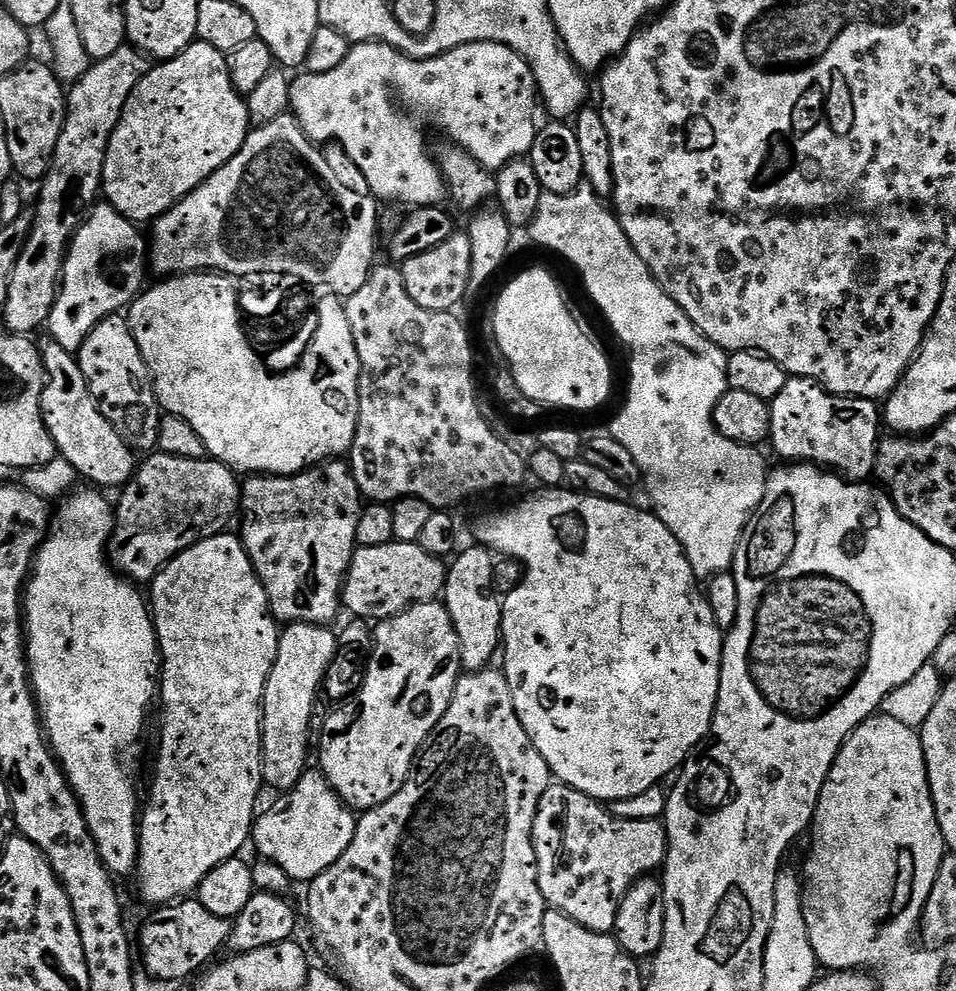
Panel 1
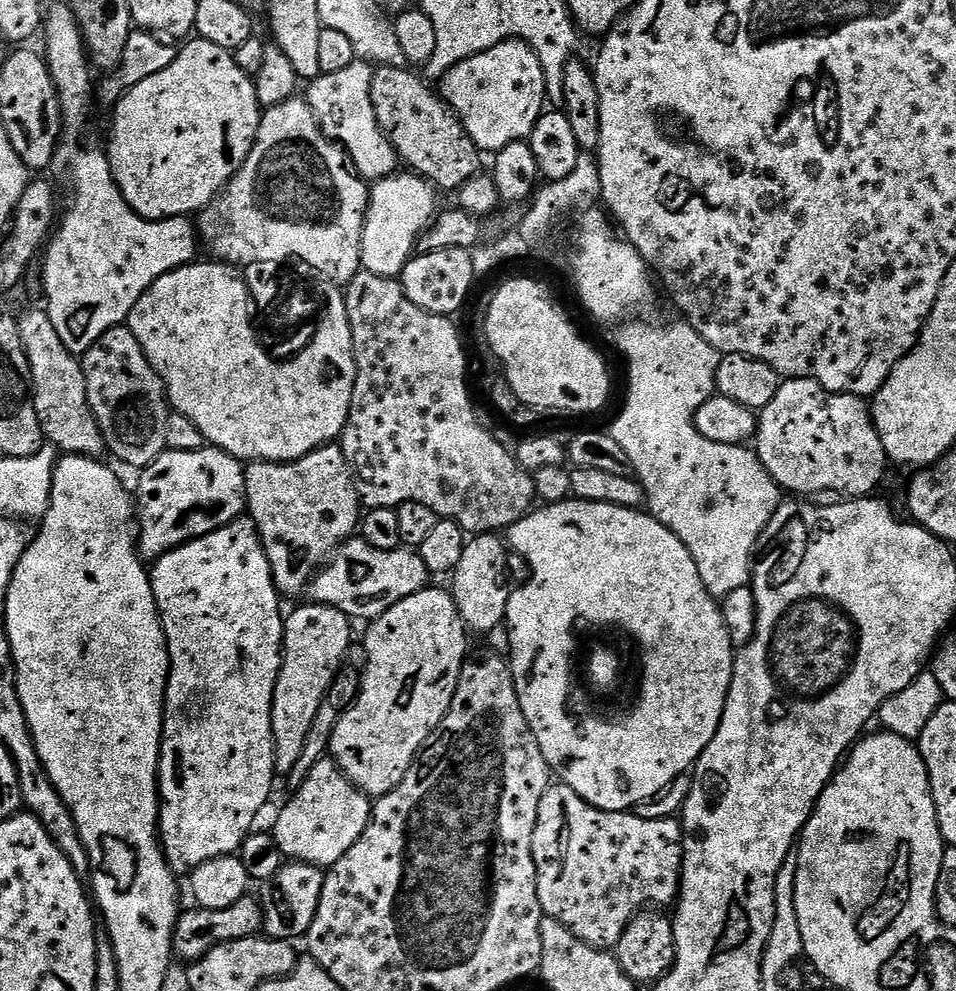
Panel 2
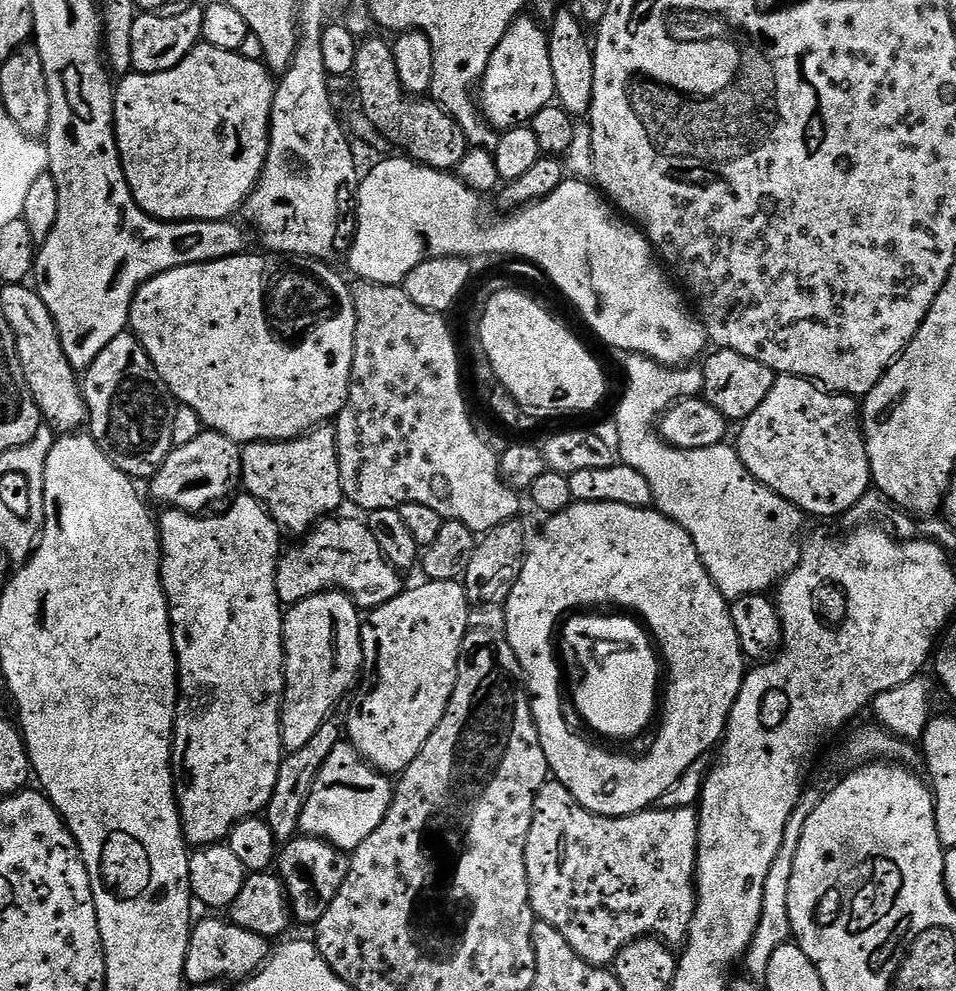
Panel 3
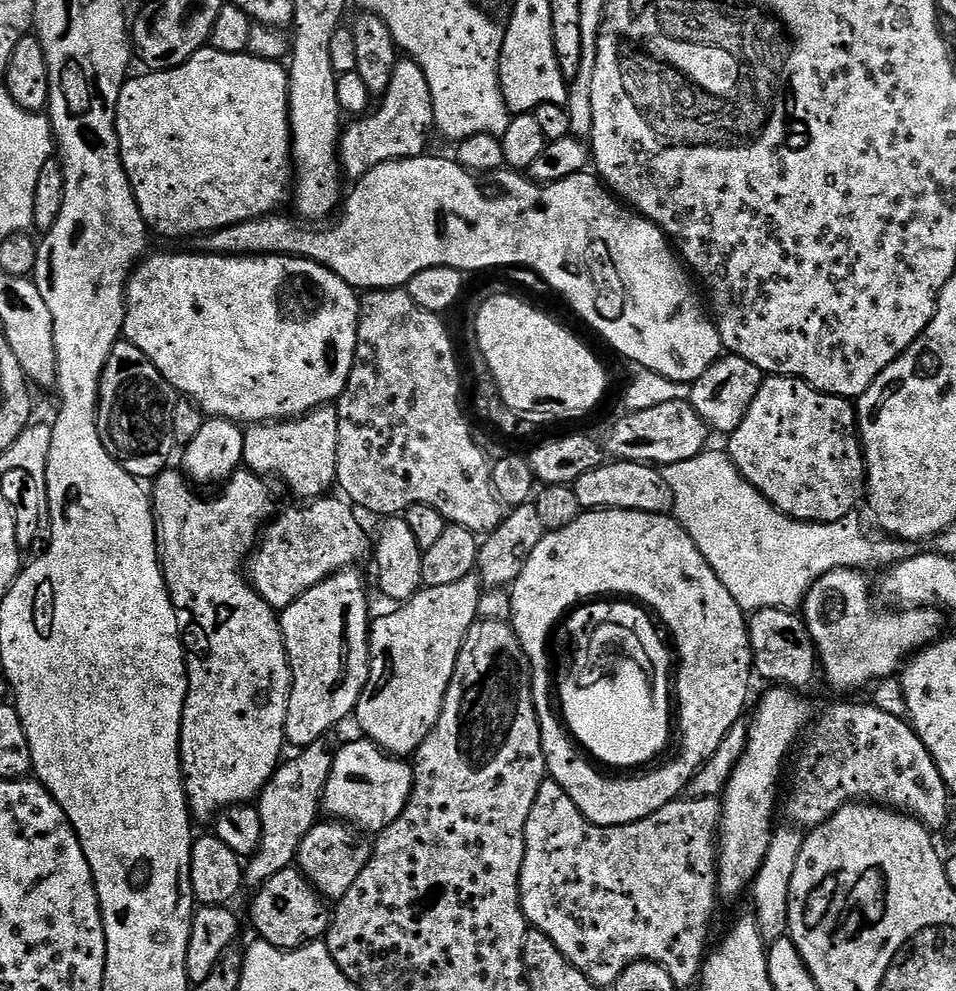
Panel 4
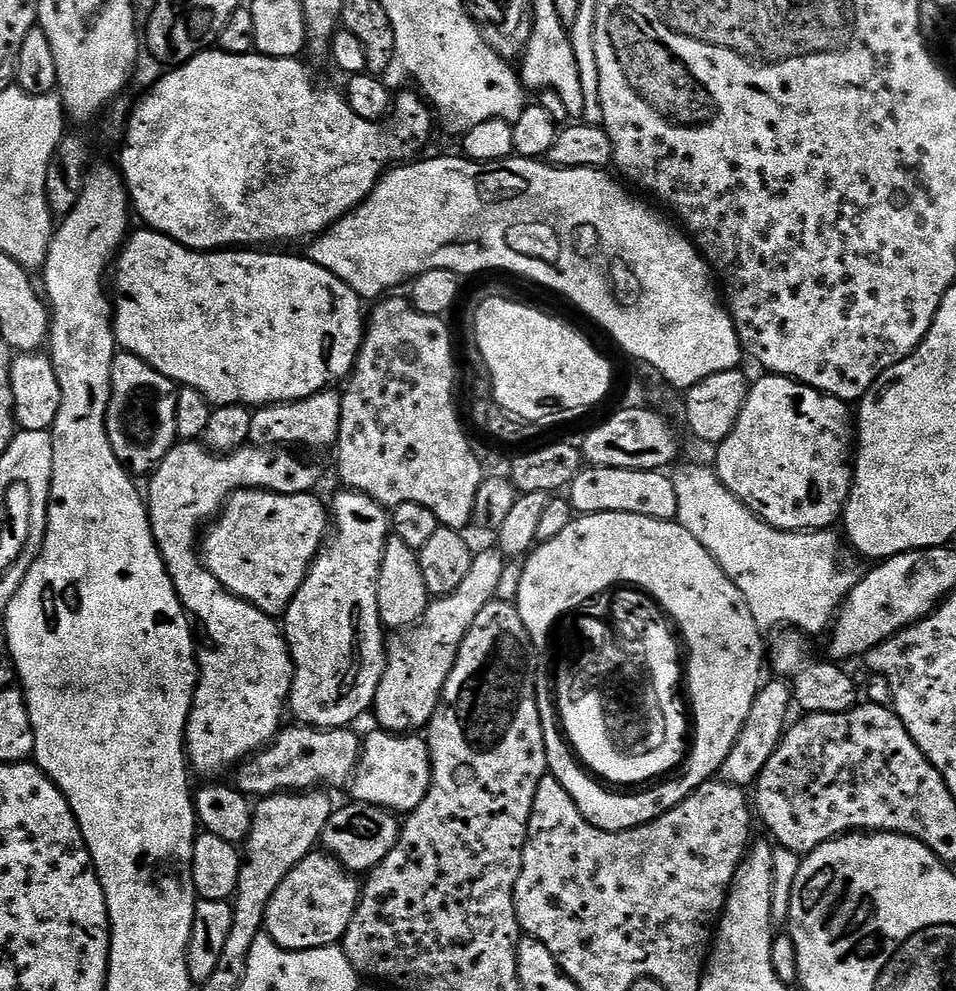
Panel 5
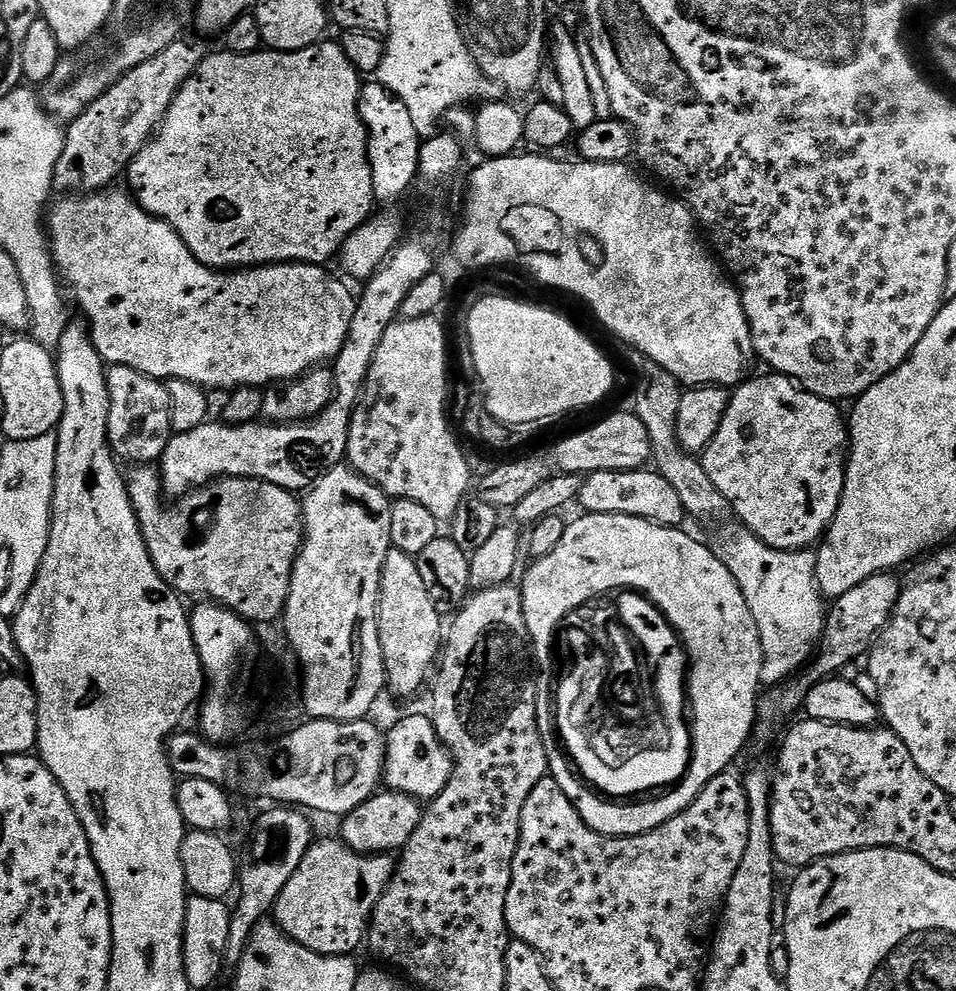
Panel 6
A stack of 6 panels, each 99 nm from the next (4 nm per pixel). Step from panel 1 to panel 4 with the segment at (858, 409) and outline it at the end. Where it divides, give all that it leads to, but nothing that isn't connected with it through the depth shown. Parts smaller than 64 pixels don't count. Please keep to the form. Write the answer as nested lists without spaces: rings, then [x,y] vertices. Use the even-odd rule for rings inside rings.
[[[768,376],[754,398],[754,406],[742,418],[742,426],[728,437],[726,454],[741,476],[753,485],[774,508],[796,520],[825,524],[853,515],[856,503],[866,492],[864,450],[860,443],[856,404],[842,396],[831,396],[812,388],[805,380]]]

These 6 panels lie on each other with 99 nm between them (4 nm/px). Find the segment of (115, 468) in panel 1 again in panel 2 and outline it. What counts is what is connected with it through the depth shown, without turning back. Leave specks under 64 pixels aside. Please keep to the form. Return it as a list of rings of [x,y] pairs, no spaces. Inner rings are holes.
[[[32,308],[29,312],[19,313],[18,323],[22,346],[26,350],[32,371],[30,403],[36,408],[45,441],[64,454],[103,457],[106,452],[104,436],[100,433],[98,422],[92,417],[92,408],[88,405],[83,363],[73,352],[66,350],[47,311],[40,309],[39,312]]]

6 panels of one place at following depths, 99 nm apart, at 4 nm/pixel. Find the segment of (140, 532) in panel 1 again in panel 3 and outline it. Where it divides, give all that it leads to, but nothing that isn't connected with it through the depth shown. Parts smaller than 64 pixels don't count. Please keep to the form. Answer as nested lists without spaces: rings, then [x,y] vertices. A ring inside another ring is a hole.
[[[212,429],[201,432],[198,438],[190,442],[190,446],[173,448],[166,462],[162,462],[155,476],[151,477],[153,498],[160,504],[168,504],[164,506],[169,509],[193,514],[200,514],[211,509],[208,507],[215,500],[226,499],[227,501],[242,484],[241,451],[241,445],[235,444],[221,432],[215,432]]]

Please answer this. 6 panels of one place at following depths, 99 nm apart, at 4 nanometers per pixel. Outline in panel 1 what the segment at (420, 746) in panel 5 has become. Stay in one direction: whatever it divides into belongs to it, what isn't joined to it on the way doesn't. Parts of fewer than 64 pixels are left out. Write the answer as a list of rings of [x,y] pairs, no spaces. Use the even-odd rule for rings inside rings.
[[[305,770],[291,792],[276,799],[280,800],[257,815],[252,826],[251,847],[256,847],[263,859],[282,866],[289,881],[310,882],[342,858],[342,850],[346,850],[354,838],[357,813],[340,801],[340,796],[319,770]]]

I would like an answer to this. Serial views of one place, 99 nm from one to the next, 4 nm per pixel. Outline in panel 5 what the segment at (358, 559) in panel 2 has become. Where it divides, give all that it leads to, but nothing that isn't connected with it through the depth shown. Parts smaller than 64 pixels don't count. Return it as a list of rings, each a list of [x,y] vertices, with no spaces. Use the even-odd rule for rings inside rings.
[[[241,488],[228,497],[220,515],[202,540],[202,563],[226,591],[233,592],[239,600],[253,604],[273,618],[283,617],[296,591],[308,577],[317,552],[324,547],[330,532],[330,512],[318,497],[306,492],[269,492],[262,488]]]

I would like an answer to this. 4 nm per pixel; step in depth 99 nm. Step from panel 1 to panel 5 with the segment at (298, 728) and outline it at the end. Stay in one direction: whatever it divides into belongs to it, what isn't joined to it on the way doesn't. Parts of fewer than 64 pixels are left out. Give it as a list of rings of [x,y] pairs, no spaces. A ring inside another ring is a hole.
[[[340,490],[340,493],[330,500],[330,535],[327,537],[323,548],[316,554],[312,567],[308,569],[308,577],[302,582],[302,586],[296,591],[296,597],[290,602],[288,611],[282,617],[282,635],[288,641],[288,651],[292,654],[292,665],[296,667],[294,682],[292,683],[292,695],[290,697],[290,712],[296,715],[295,723],[310,728],[346,728],[355,725],[355,720],[364,711],[371,709],[376,703],[376,691],[378,682],[384,673],[384,662],[386,659],[386,629],[380,623],[378,614],[378,590],[376,579],[382,566],[382,554],[384,553],[384,541],[390,535],[389,513],[378,503],[371,500],[369,496],[361,492],[351,490]]]

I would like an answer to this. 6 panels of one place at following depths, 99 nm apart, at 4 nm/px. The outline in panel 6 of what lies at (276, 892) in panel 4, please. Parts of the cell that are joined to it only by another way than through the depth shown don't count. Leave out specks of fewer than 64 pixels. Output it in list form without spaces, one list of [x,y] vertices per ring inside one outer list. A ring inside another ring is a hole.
[[[339,838],[317,839],[306,858],[302,858],[298,870],[294,870],[294,878],[290,878],[290,882],[282,886],[282,894],[278,894],[274,909],[276,925],[301,948],[309,948],[323,956],[352,956],[355,948],[365,943],[368,924],[382,894],[388,889],[388,883],[392,881],[393,871],[391,855],[355,852]]]

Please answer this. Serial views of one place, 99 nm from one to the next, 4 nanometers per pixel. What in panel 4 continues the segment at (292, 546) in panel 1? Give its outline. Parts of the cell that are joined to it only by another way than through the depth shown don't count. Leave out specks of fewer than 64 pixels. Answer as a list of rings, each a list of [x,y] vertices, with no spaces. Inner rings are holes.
[[[325,406],[317,408],[294,420],[279,422],[265,422],[251,425],[244,433],[244,462],[243,467],[249,472],[265,474],[264,472],[277,472],[284,479],[284,484],[296,496],[301,496],[301,501],[308,502],[313,498],[325,495],[328,487],[336,484],[336,467],[338,466],[338,414],[335,407]]]

